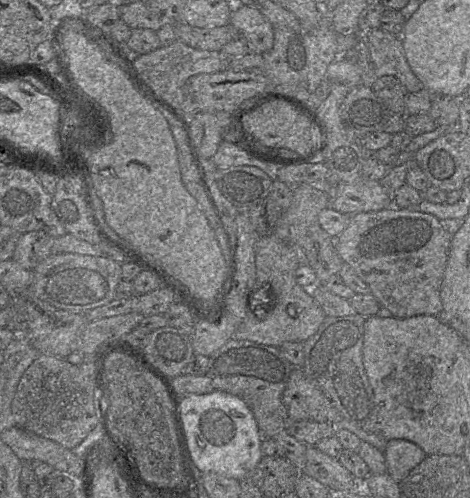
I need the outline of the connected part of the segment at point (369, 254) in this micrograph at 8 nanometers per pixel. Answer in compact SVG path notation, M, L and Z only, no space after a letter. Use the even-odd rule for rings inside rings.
M391 206L349 216L346 228L334 241L343 262L367 284L370 294L378 300L380 307L388 309L393 317L408 318L416 315L438 316L441 313L440 287L447 264L451 236L434 215Z

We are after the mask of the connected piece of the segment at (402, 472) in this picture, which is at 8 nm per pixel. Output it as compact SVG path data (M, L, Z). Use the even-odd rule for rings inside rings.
M404 439L387 440L383 453L387 473L396 482L402 481L426 457L419 446Z

